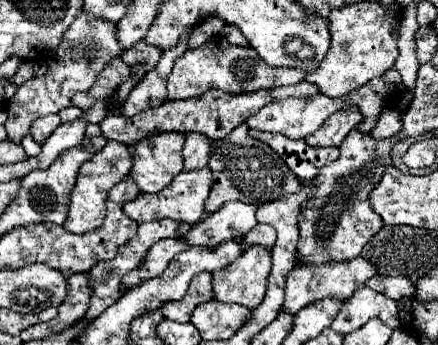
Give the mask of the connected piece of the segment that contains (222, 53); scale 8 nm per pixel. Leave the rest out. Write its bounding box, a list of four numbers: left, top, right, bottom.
[167,35,305,99]

